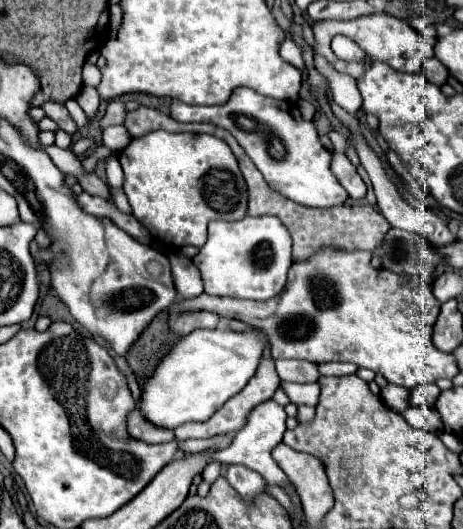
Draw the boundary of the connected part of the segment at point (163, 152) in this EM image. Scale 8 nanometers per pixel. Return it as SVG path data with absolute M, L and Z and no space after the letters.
M154 130L154 132L148 132L146 136L134 138L124 148L124 152L120 152L118 160L120 160L122 170L124 170L124 192L128 196L130 206L132 206L132 214L136 212L136 220L150 232L154 240L162 242L166 246L180 249L188 246L188 244L192 244L192 246L198 246L200 248L206 242L206 226L208 226L210 220L240 220L248 212L248 188L246 188L246 182L242 178L242 172L238 168L238 162L234 158L230 146L224 140L216 138L216 136L210 136L210 134L172 134L172 132L166 132L166 130Z

